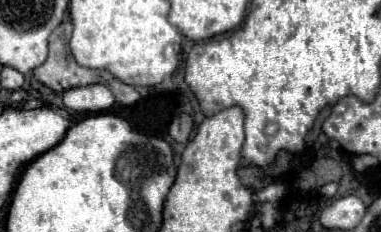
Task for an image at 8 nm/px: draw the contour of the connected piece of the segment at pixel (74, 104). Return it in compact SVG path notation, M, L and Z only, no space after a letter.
M103 84L71 88L63 94L63 104L75 112L105 112L115 104L111 90Z

